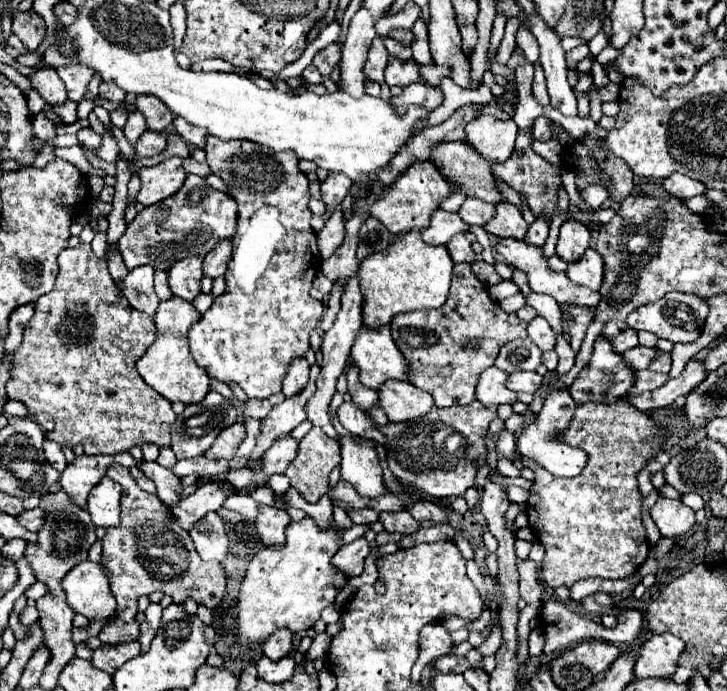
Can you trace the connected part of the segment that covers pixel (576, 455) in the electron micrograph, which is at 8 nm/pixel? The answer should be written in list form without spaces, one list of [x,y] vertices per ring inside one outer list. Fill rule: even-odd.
[[[557,389],[551,391],[543,403],[543,409],[533,417],[531,425],[523,427],[519,439],[517,439],[517,449],[525,459],[531,459],[535,463],[539,463],[543,469],[547,469],[551,475],[567,475],[567,477],[575,477],[583,471],[583,467],[587,465],[587,453],[583,453],[581,449],[575,449],[567,443],[563,443],[559,437],[563,435],[563,431],[567,429],[573,413],[577,409],[577,403],[571,401],[571,395],[567,389]]]

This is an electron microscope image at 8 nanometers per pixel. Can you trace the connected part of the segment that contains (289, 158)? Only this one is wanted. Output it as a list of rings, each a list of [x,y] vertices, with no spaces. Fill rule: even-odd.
[[[211,135],[205,137],[205,153],[211,171],[223,179],[229,195],[239,205],[239,227],[231,239],[233,257],[225,273],[225,293],[213,299],[213,305],[201,315],[201,319],[189,331],[191,355],[209,377],[219,381],[235,381],[247,397],[267,399],[281,391],[283,373],[295,357],[305,357],[309,351],[309,333],[317,327],[323,315],[323,303],[309,295],[311,281],[319,273],[321,255],[317,249],[315,231],[309,225],[309,181],[297,167],[295,153],[275,153],[263,145],[251,145],[251,141],[221,141]]]

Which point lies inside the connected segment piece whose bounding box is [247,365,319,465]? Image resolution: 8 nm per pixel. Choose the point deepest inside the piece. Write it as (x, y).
(283, 418)

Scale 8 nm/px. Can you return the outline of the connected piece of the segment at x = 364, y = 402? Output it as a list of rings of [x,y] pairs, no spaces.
[[[349,367],[347,371],[347,381],[349,381],[349,393],[353,397],[353,401],[361,407],[361,409],[369,409],[377,403],[379,395],[375,389],[367,389],[365,385],[361,385],[359,381],[359,369],[357,367]]]

